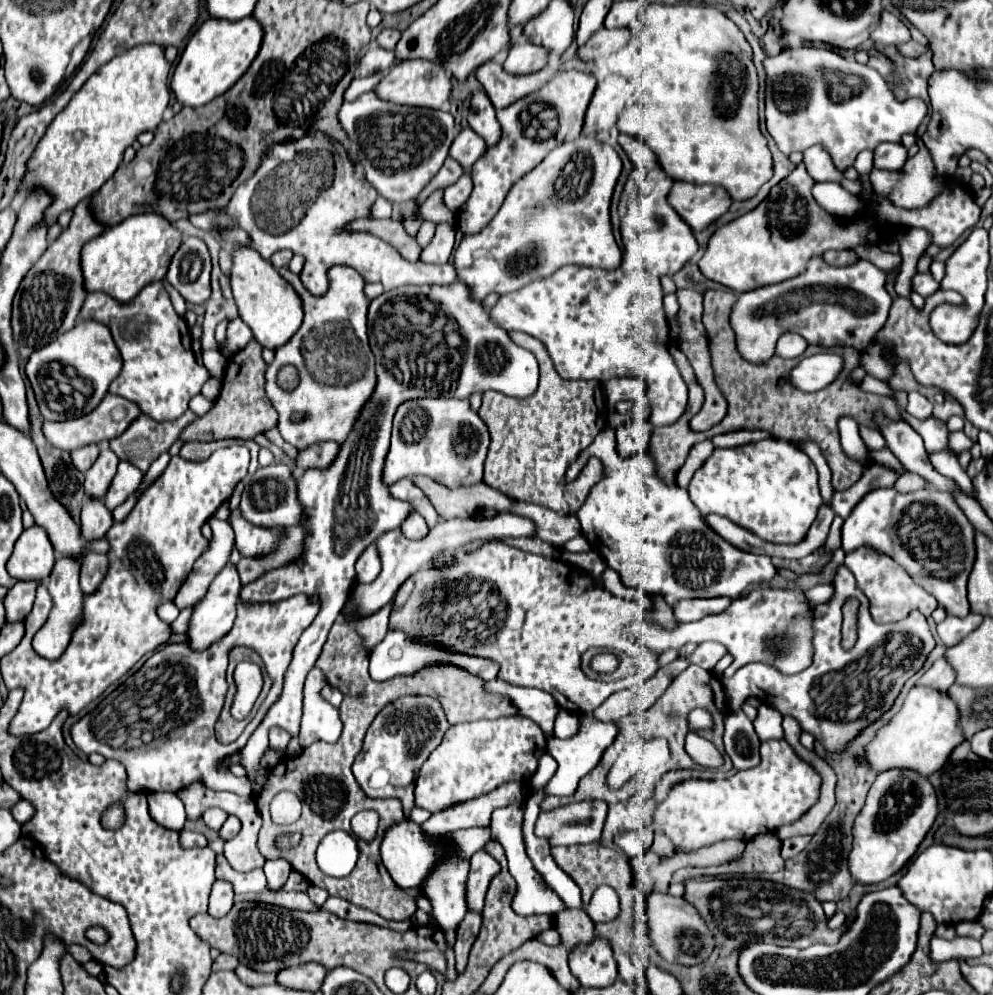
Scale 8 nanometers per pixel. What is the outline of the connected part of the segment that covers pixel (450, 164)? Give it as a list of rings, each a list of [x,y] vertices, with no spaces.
[[[448,156],[442,168],[440,168],[438,176],[434,176],[434,180],[420,192],[420,196],[418,196],[416,200],[422,204],[422,202],[424,202],[436,188],[446,188],[446,186],[454,184],[460,176],[462,176],[462,168],[460,168],[460,164]]]

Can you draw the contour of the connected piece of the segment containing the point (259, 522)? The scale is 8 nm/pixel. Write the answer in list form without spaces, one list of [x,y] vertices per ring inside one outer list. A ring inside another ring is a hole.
[[[270,464],[266,468],[258,468],[254,476],[248,480],[242,496],[240,496],[240,512],[242,518],[260,528],[278,528],[278,526],[296,526],[302,516],[302,506],[296,498],[294,478],[284,464]]]

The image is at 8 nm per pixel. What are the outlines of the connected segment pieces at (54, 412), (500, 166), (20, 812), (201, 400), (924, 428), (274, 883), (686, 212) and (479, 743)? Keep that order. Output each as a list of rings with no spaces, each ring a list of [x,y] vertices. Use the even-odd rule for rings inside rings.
[[[78,320],[76,326],[70,332],[66,332],[66,336],[58,336],[58,340],[54,340],[54,344],[48,344],[46,348],[40,348],[38,352],[34,352],[34,356],[30,356],[30,360],[26,364],[26,376],[28,376],[28,380],[30,380],[32,388],[34,388],[40,414],[42,414],[44,420],[54,420],[54,422],[78,418],[78,416],[84,416],[84,414],[92,412],[100,404],[100,400],[108,392],[110,382],[118,376],[120,370],[122,370],[122,356],[120,356],[116,344],[114,344],[114,338],[110,336],[110,330],[106,328],[106,324],[98,324],[96,320]],[[48,362],[60,362],[64,366],[72,364],[76,368],[76,372],[90,382],[90,386],[92,386],[90,398],[86,398],[84,404],[70,404],[70,402],[66,402],[62,406],[50,408],[48,402],[46,402],[46,396],[42,392],[42,384],[38,380],[42,364],[48,364]]]
[[[564,70],[558,72],[556,78],[552,78],[544,88],[538,92],[532,92],[518,102],[510,104],[504,110],[498,110],[498,122],[502,126],[502,136],[498,144],[490,146],[484,156],[474,164],[470,176],[474,182],[470,198],[460,206],[458,214],[458,226],[464,230],[464,234],[478,234],[498,212],[502,206],[510,186],[530,172],[536,164],[542,162],[542,158],[556,148],[562,142],[574,140],[580,134],[584,112],[588,108],[588,102],[596,90],[596,76],[578,72],[578,70]]]
[[[20,800],[20,804],[14,806],[14,818],[16,818],[20,824],[24,824],[26,818],[30,820],[30,818],[32,818],[30,814],[32,814],[32,806],[30,806],[26,800]]]
[[[198,394],[198,396],[194,396],[194,398],[190,400],[190,410],[192,410],[196,416],[206,414],[210,408],[212,408],[212,402],[206,400],[202,394]]]
[[[904,408],[900,410],[900,414],[902,414],[902,418],[922,436],[922,440],[924,440],[924,446],[926,446],[926,450],[928,452],[942,452],[942,450],[946,450],[948,448],[948,428],[946,428],[946,422],[942,422],[942,420],[938,420],[938,418],[928,418],[928,420],[916,420],[916,418],[912,418]]]
[[[266,860],[264,874],[268,880],[268,890],[278,892],[286,884],[290,872],[292,872],[292,866],[286,860]]]
[[[674,182],[668,200],[694,232],[710,226],[732,204],[732,198],[726,192],[726,188],[686,182]]]
[[[502,716],[496,720],[476,720],[450,726],[442,738],[442,744],[438,744],[438,748],[428,756],[418,772],[414,790],[416,806],[428,812],[440,812],[452,808],[454,804],[462,804],[466,800],[474,800],[476,796],[492,792],[506,782],[526,782],[524,778],[530,778],[536,772],[542,752],[546,752],[546,736],[538,724],[524,716]]]

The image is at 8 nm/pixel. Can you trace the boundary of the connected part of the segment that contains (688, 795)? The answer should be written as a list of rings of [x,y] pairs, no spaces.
[[[786,740],[762,742],[760,756],[762,762],[756,768],[736,772],[726,780],[688,778],[678,782],[666,800],[656,806],[650,830],[664,832],[672,840],[674,852],[694,852],[720,840],[750,840],[796,822],[818,802],[820,774]]]

